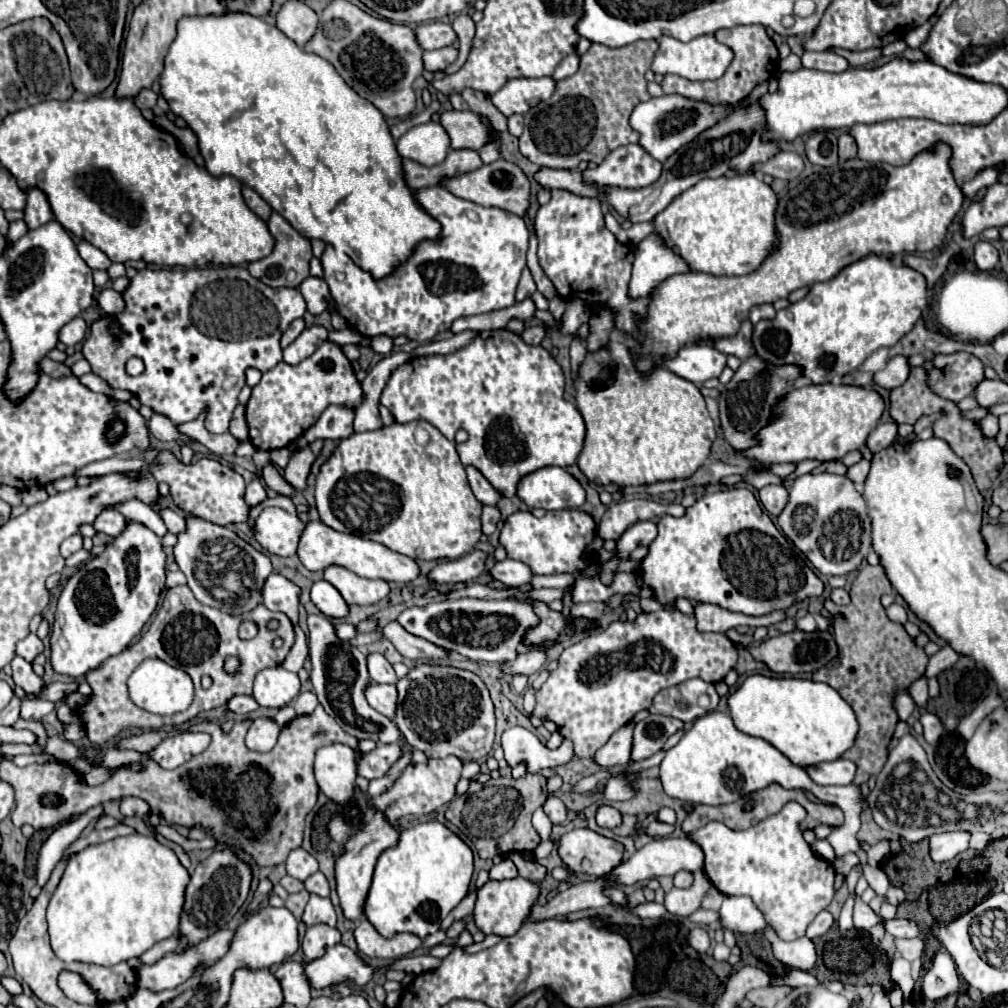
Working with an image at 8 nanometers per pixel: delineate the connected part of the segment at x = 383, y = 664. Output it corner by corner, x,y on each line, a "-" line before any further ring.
378,653
368,655
368,671
370,671
370,679
374,683
392,683
394,685
398,681
392,665

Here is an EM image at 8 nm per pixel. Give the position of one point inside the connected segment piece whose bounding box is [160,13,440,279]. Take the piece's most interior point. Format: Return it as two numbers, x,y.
281,120

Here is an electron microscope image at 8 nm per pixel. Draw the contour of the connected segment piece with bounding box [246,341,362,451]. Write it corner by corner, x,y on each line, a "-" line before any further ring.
324,341
308,359
298,365
288,365
280,361
274,369
266,371
260,383
252,389
250,401
246,403
246,421
250,429
250,441
256,449
272,451
286,447
306,429
310,429
320,413
328,405
358,407
362,401
362,389
354,375
354,369
342,349

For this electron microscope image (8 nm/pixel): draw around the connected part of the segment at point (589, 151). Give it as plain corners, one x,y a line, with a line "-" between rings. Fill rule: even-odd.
654,39
634,41
632,45
624,45
620,49
608,49
606,45
592,43
590,49
580,59
580,69
572,77
558,81
554,95
548,101
542,101
540,105
532,107
524,115
524,133
520,135
520,153
540,167
574,171
578,169
580,161
600,163
616,147
636,143
640,135
628,125
628,117
632,109
636,107
636,103
650,99
650,93
646,91
644,73
646,69
650,69
656,49
658,49
658,43

